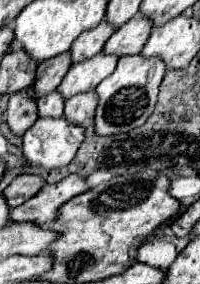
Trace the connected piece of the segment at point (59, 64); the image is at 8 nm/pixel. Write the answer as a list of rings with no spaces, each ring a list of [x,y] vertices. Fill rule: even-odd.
[[[65,52],[63,56],[57,56],[55,60],[45,60],[37,66],[37,76],[35,76],[35,82],[33,82],[33,90],[35,90],[35,100],[53,92],[63,76],[67,74],[67,70],[71,68],[71,58],[69,58],[69,52]]]

